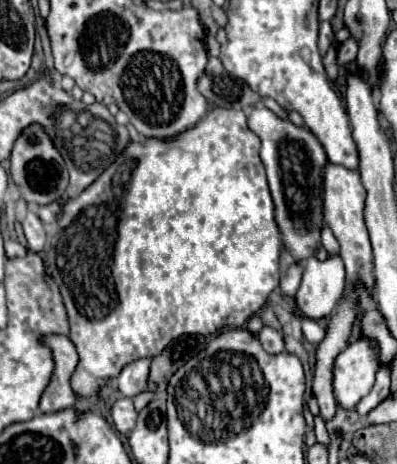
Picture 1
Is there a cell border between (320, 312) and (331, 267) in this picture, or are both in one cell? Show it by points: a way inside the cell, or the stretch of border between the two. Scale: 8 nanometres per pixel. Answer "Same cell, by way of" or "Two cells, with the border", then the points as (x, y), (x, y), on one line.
Same cell, by way of (328, 299)

